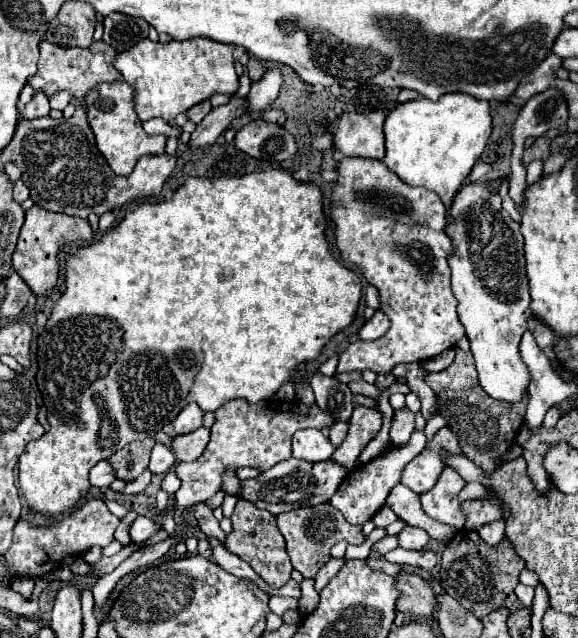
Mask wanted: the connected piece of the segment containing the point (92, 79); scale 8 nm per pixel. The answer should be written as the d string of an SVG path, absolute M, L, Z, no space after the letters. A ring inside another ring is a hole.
M47 41L39 43L39 63L37 63L37 75L29 79L29 85L33 91L43 91L47 97L59 93L59 91L69 91L75 99L81 99L87 95L95 83L111 83L119 79L119 73L115 71L111 59L115 57L115 49L105 45L103 41L93 41L89 47L57 47Z

